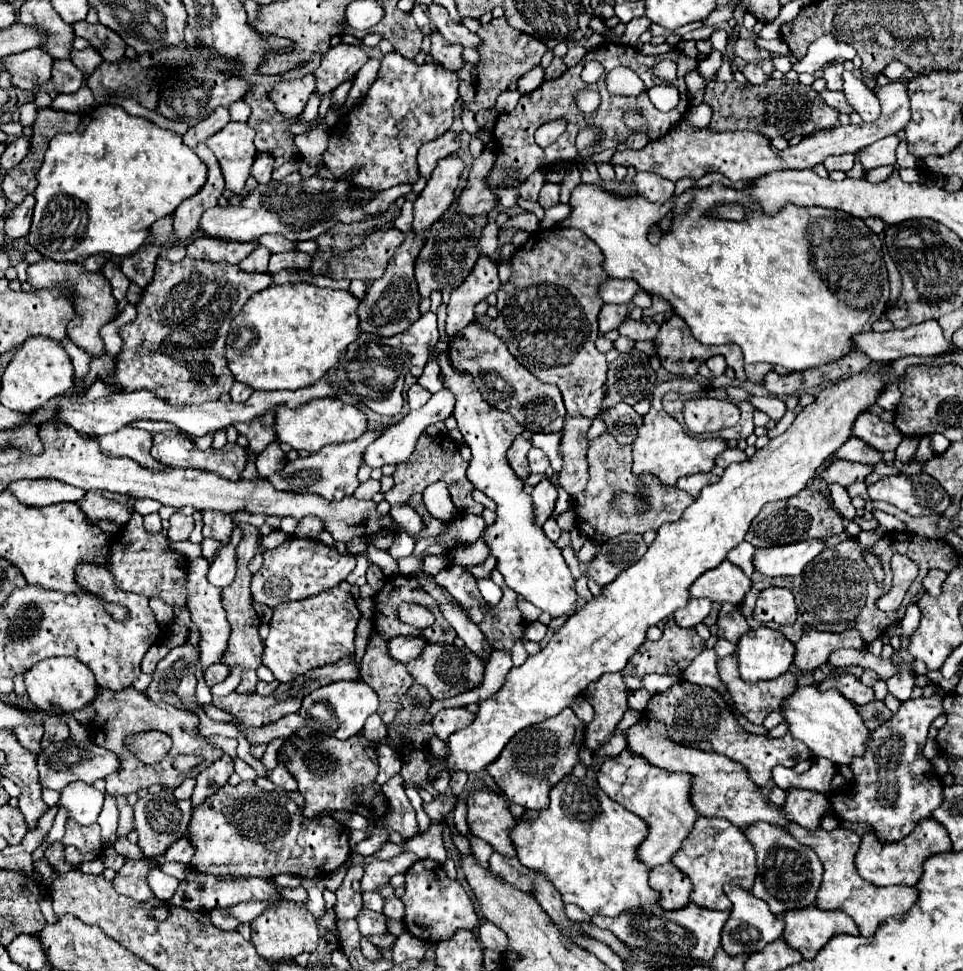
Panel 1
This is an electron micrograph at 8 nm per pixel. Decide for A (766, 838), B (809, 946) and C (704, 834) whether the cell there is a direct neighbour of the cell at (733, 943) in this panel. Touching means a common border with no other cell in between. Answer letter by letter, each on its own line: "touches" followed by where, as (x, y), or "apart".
A: touches (764, 902)
B: touches (784, 924)
C: touches (727, 896)

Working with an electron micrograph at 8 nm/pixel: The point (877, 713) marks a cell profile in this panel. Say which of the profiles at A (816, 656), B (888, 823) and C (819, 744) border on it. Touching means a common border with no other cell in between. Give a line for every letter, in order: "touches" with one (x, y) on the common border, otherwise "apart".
A: apart
B: touches (883, 722)
C: touches (862, 718)

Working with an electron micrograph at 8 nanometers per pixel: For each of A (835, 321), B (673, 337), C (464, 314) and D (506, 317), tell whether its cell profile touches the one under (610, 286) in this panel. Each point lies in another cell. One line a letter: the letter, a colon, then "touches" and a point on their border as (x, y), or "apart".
A: touches (626, 278)
B: apart
C: apart
D: touches (598, 291)

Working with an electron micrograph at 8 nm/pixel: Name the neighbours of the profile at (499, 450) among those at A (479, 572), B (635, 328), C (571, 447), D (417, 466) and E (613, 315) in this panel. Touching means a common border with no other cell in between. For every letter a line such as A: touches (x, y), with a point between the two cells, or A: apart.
A: touches (494, 558)
B: apart
C: apart
D: touches (468, 478)
E: apart

